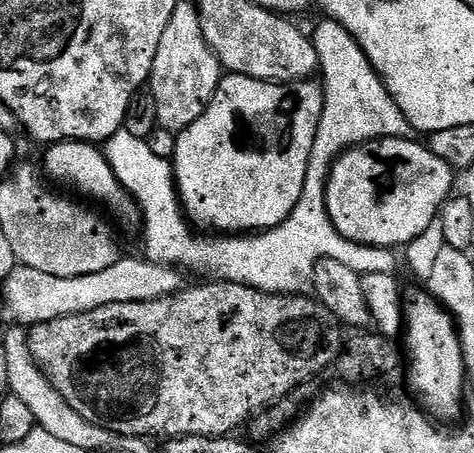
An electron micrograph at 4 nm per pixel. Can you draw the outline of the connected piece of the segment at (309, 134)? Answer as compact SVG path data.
M227 72L223 76L222 82L216 87L216 95L212 95L204 115L200 115L200 119L196 119L196 123L192 123L188 128L177 134L175 153L172 160L174 183L178 191L178 200L181 201L187 218L199 230L213 231L218 235L253 235L264 229L275 229L277 225L284 223L288 219L288 215L292 215L292 211L297 205L301 205L304 183L308 175L308 159L312 155L312 147L316 143L316 135L318 134L320 119L326 102L323 86L321 84L318 86L316 82L317 80L314 79L287 81L285 83L261 81L260 79L250 79L248 75Z

